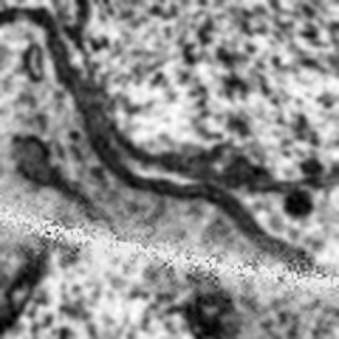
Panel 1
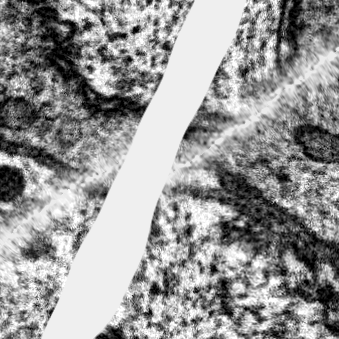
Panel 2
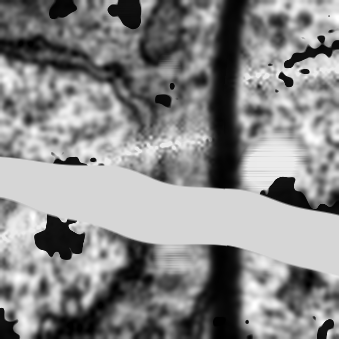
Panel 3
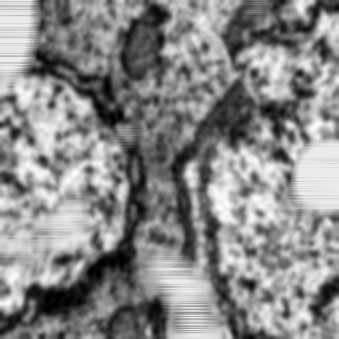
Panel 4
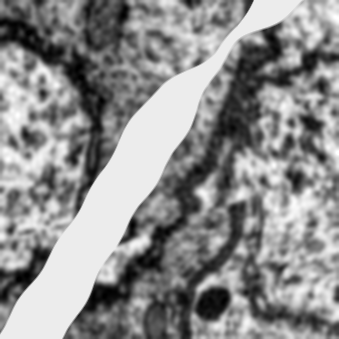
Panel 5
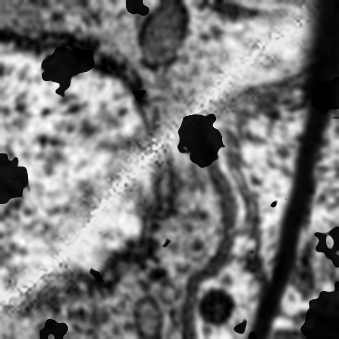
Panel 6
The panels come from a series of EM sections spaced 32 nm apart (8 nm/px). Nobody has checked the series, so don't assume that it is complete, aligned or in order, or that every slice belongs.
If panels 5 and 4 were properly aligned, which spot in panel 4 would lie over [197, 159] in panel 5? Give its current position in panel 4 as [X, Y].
[189, 143]

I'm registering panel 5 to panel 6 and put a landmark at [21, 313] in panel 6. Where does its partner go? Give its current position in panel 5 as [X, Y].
[0, 299]

